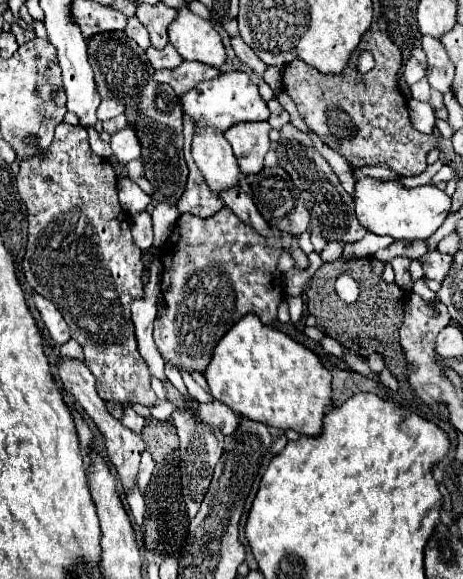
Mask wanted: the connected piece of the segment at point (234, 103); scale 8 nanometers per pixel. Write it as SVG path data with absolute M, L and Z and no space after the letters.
M243 71L221 73L219 77L211 81L199 83L195 89L191 89L189 93L181 97L181 103L183 103L183 113L193 121L197 129L215 127L221 133L225 133L227 129L231 129L233 125L241 121L267 121L269 119L269 109L257 91L257 85Z

